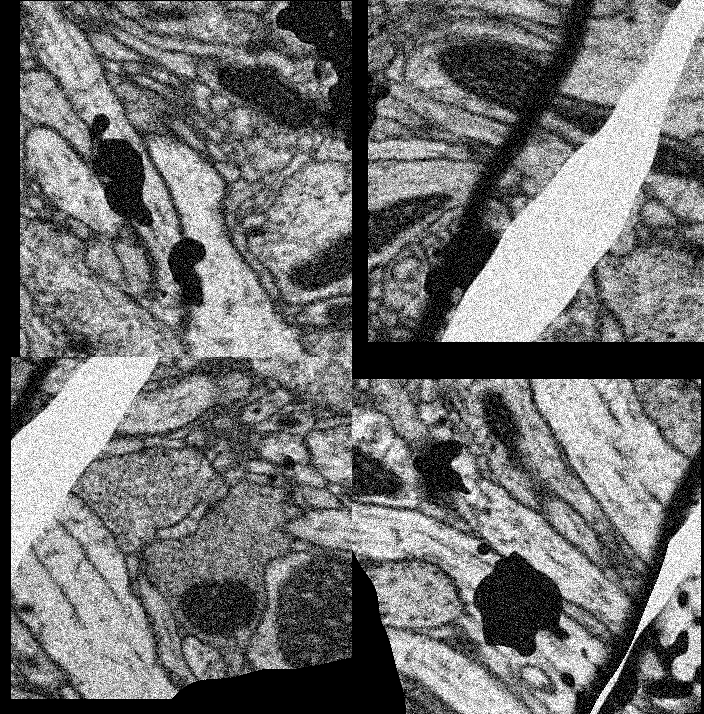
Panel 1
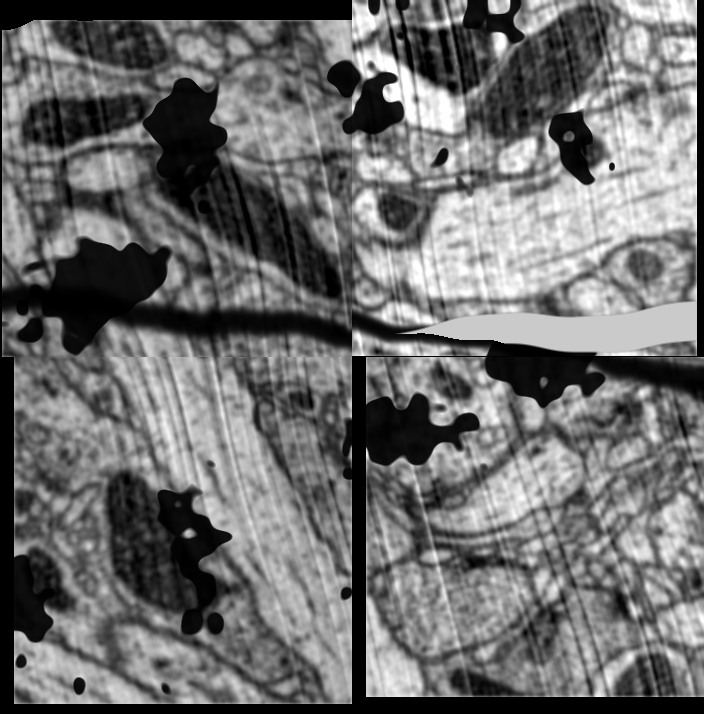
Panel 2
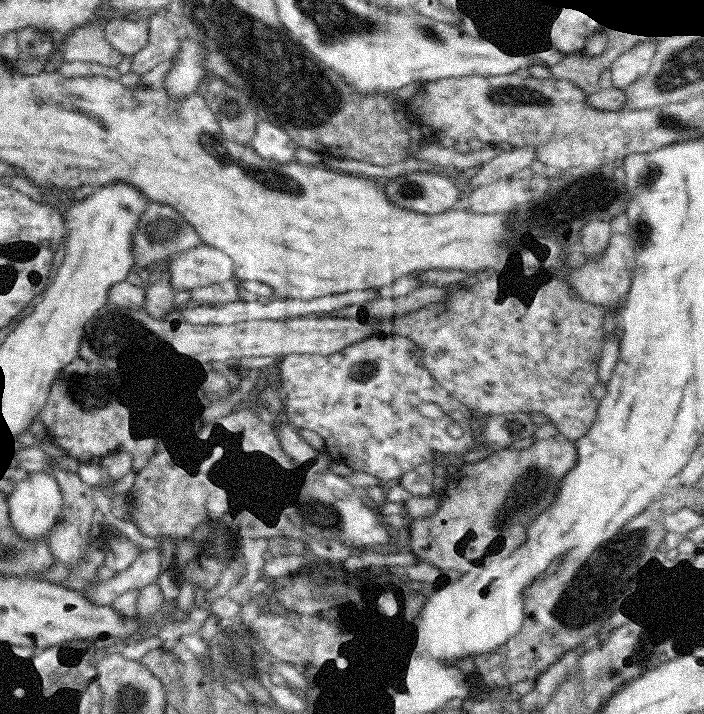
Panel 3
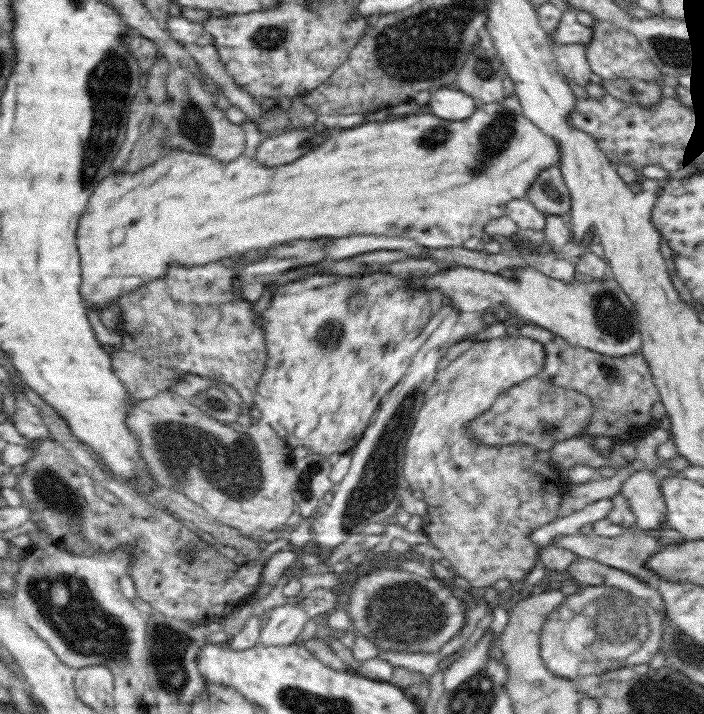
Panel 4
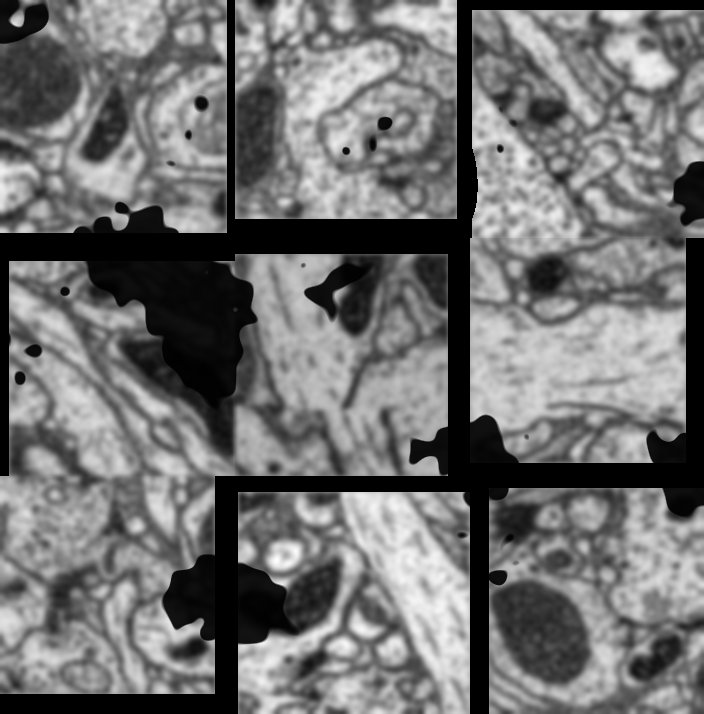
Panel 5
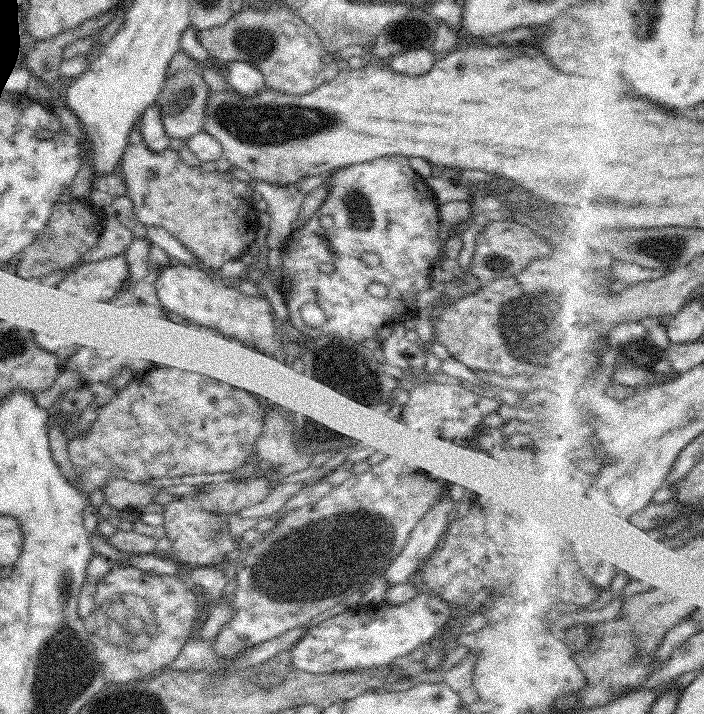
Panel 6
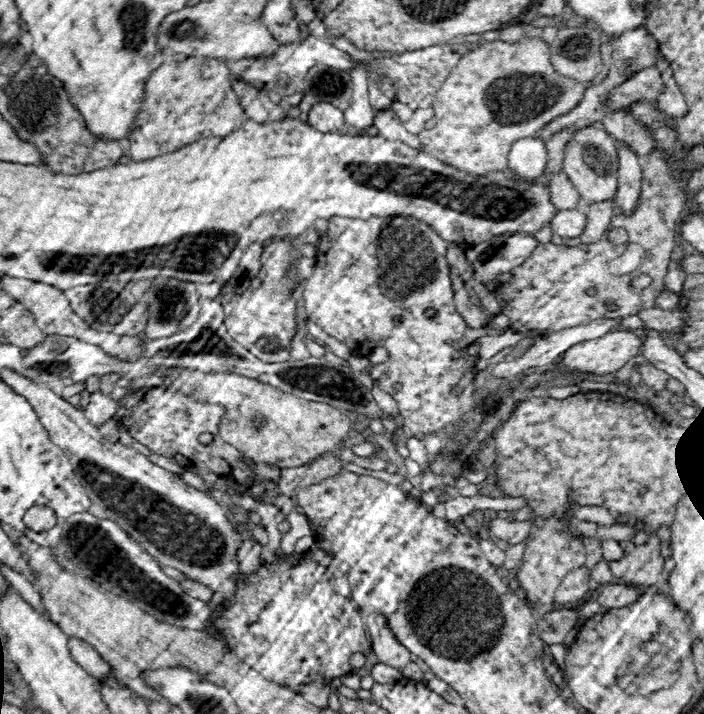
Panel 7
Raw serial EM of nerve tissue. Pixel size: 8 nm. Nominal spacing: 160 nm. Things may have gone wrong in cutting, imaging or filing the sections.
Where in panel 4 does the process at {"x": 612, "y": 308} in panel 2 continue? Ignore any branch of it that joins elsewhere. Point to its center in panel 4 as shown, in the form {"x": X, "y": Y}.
{"x": 524, "y": 213}

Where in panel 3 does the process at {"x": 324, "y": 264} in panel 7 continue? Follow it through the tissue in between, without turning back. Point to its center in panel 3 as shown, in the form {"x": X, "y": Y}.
{"x": 360, "y": 397}

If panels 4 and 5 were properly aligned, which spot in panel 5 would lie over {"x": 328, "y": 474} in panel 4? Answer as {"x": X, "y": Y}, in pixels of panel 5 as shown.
{"x": 671, "y": 653}

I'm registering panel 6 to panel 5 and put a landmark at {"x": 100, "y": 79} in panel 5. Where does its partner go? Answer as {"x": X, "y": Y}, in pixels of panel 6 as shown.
{"x": 231, "y": 575}

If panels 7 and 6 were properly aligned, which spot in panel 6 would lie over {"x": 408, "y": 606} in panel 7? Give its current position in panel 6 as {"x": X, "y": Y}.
{"x": 389, "y": 537}

